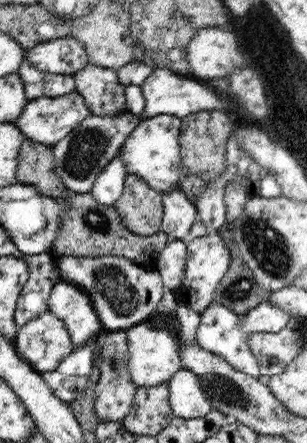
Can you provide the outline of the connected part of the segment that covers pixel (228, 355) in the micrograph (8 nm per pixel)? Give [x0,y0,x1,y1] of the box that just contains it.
[196,297,290,377]

